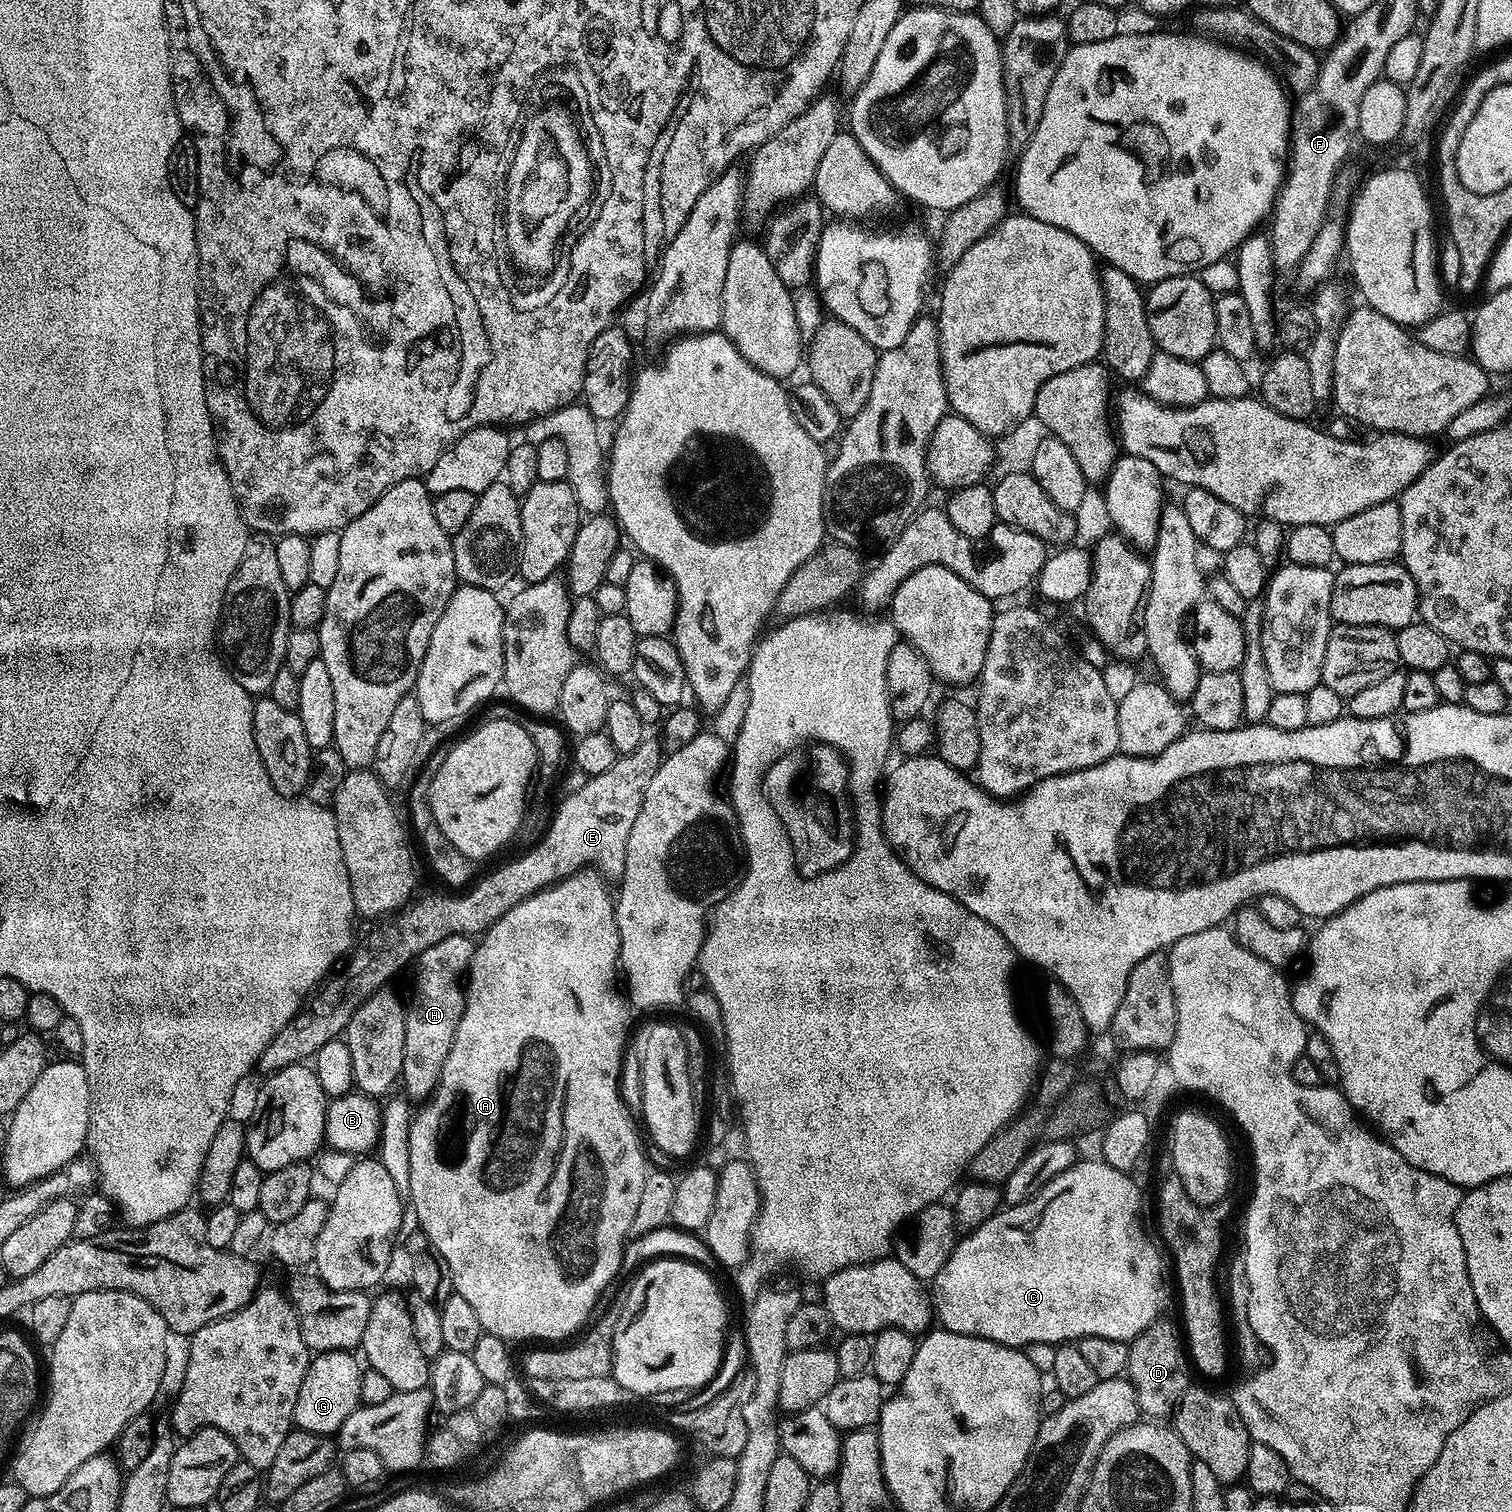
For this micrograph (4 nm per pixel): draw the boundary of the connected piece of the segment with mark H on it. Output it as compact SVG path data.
M467 934L443 936L434 942L415 961L416 989L412 992L412 1001L406 1004L406 1046L402 1054L402 1085L416 1102L436 1088L438 1078L442 1074L442 1066L446 1062L446 1054L450 1054L450 1046L454 1042L454 1034L458 1030L458 1022L464 1013L464 994L462 981L465 979L469 964L472 963L474 951L473 937Z

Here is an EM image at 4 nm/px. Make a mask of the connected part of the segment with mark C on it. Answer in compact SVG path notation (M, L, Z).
M1077 1159L1070 1170L1062 1170L1038 1194L1034 1194L1026 1202L1001 1207L990 1219L982 1222L982 1226L965 1231L957 1239L950 1258L946 1258L946 1266L938 1270L938 1274L930 1282L930 1299L937 1321L941 1320L943 1331L957 1332L967 1336L977 1336L983 1340L993 1340L999 1344L1009 1344L1012 1348L1023 1349L1025 1344L1046 1342L1057 1346L1065 1342L1078 1342L1083 1336L1098 1338L1114 1338L1131 1342L1142 1330L1146 1330L1161 1315L1160 1303L1164 1300L1164 1272L1160 1269L1160 1256L1154 1245L1148 1241L1144 1228L1140 1225L1140 1196L1142 1190L1131 1181L1129 1173L1114 1170L1114 1166L1104 1163L1103 1159Z

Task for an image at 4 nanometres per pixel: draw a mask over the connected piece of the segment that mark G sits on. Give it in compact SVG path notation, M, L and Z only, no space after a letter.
M321 1352L309 1359L306 1378L302 1378L298 1402L294 1406L294 1424L299 1431L332 1436L340 1431L342 1422L346 1422L346 1418L360 1407L362 1364L354 1357L352 1352Z

